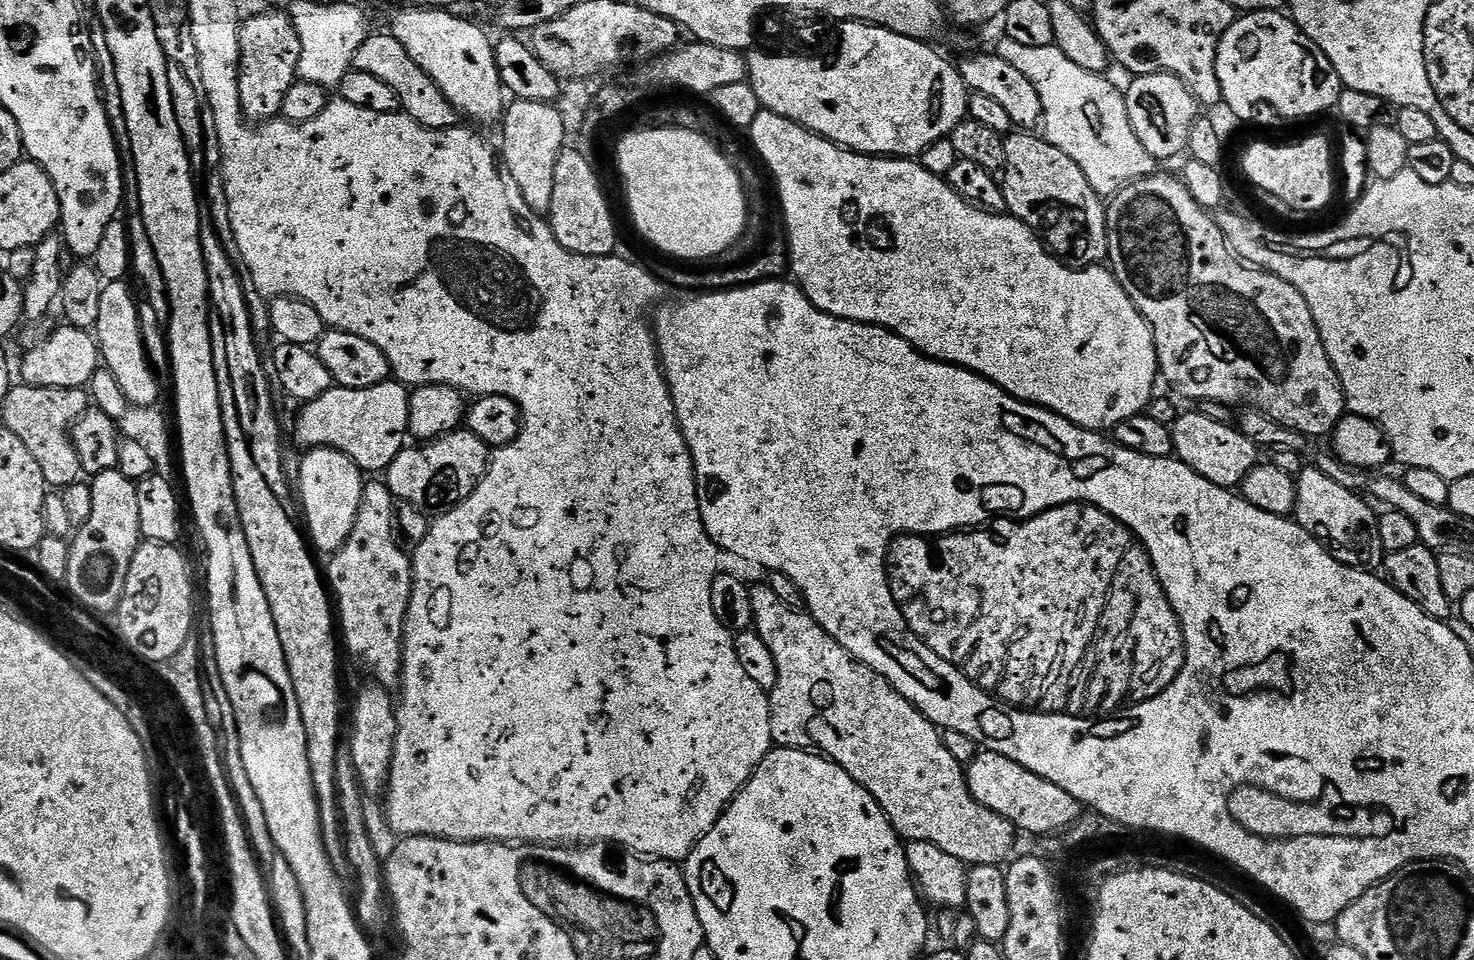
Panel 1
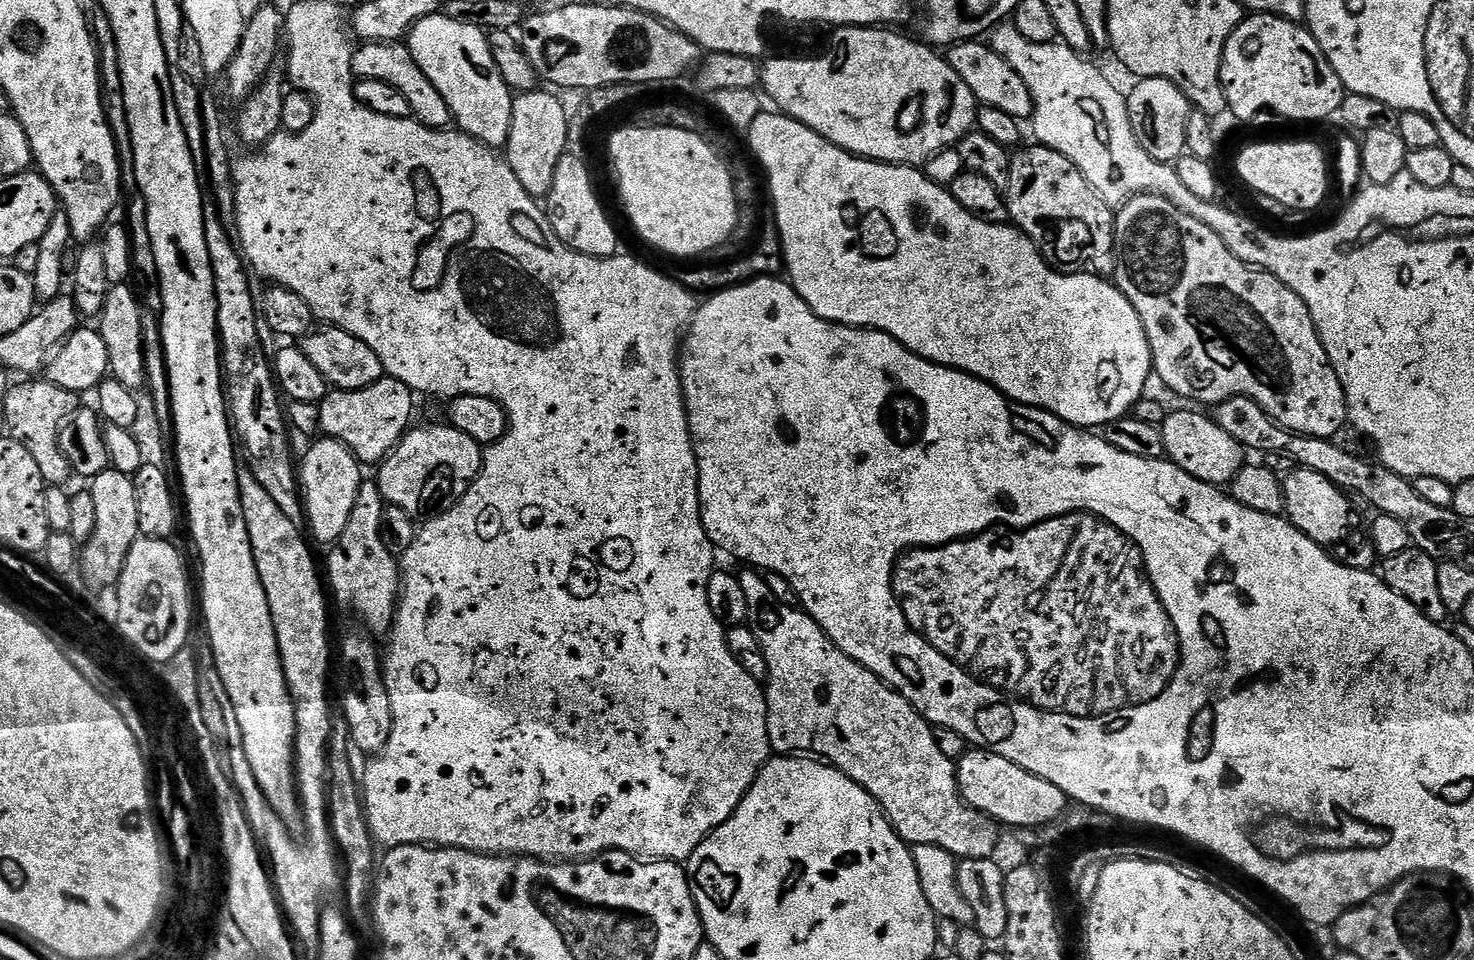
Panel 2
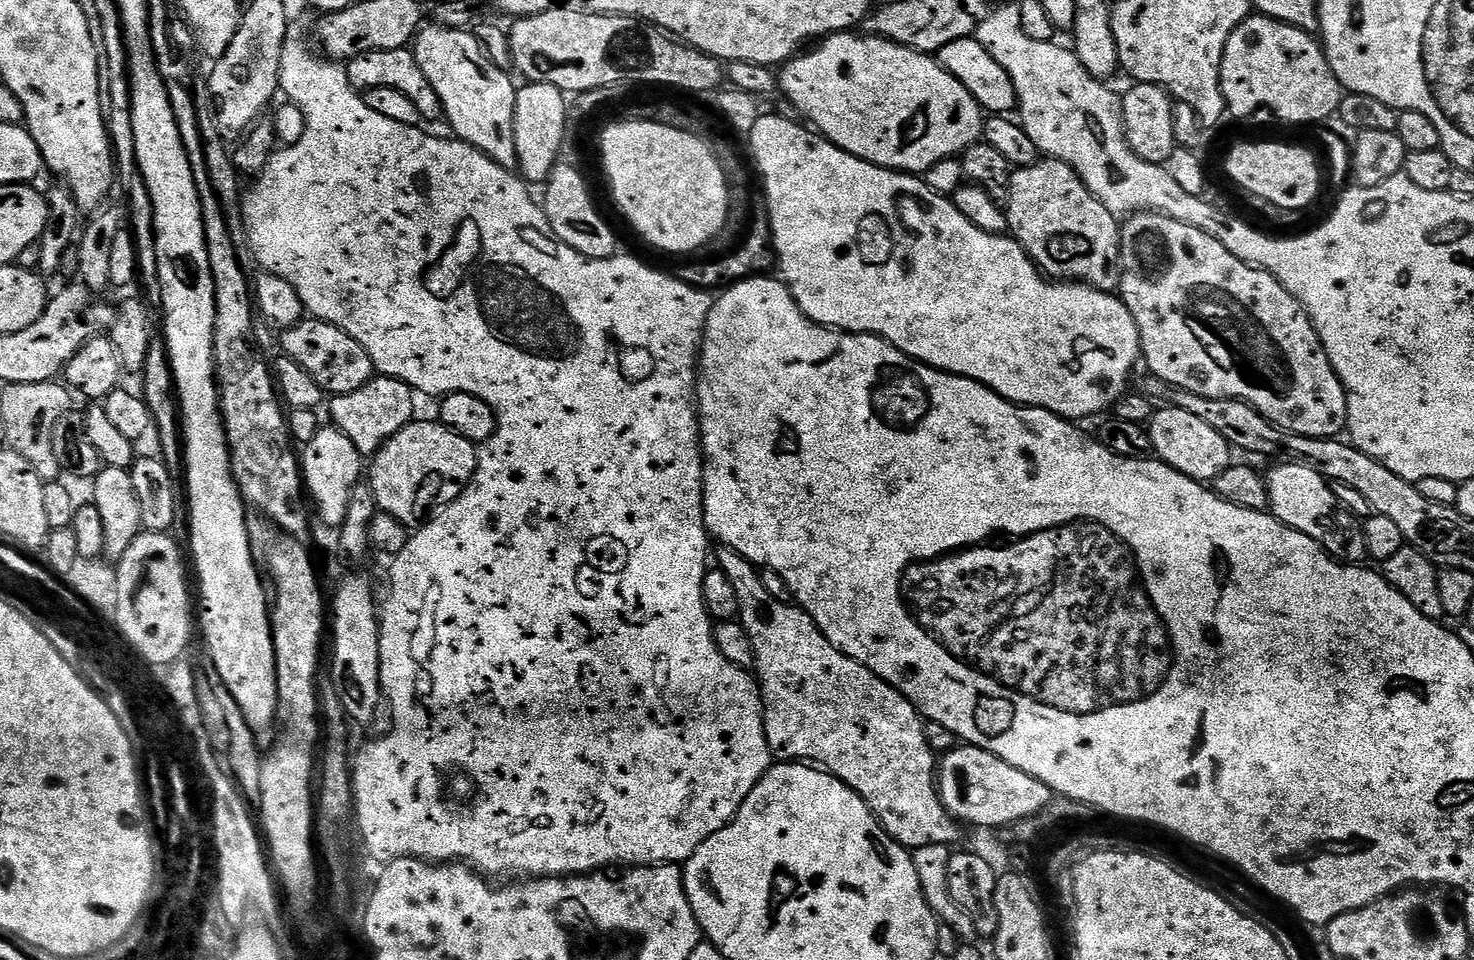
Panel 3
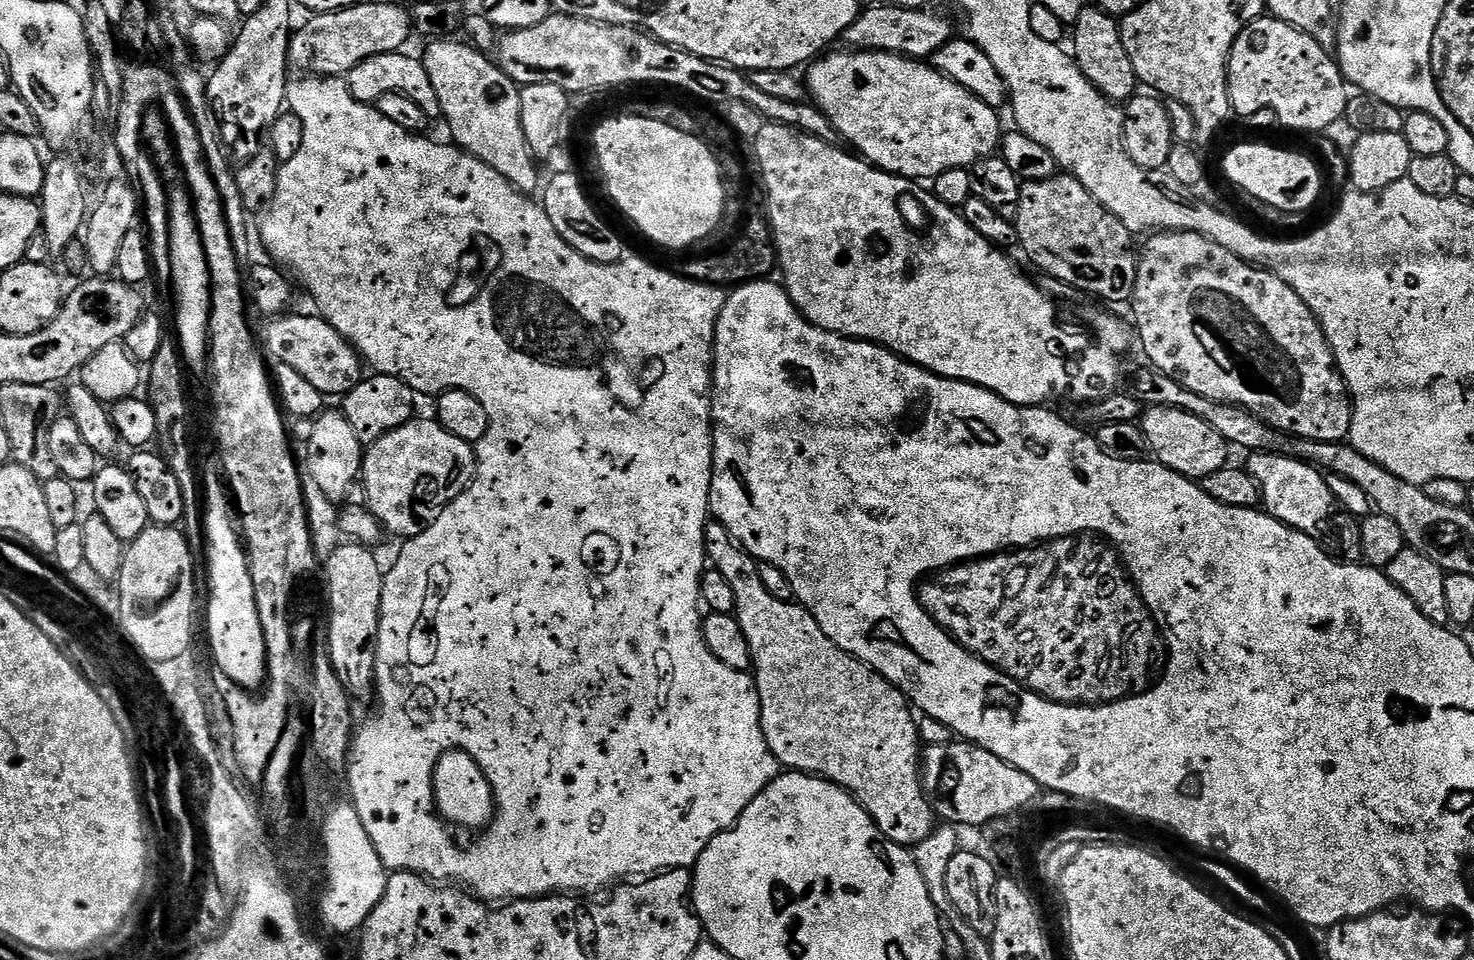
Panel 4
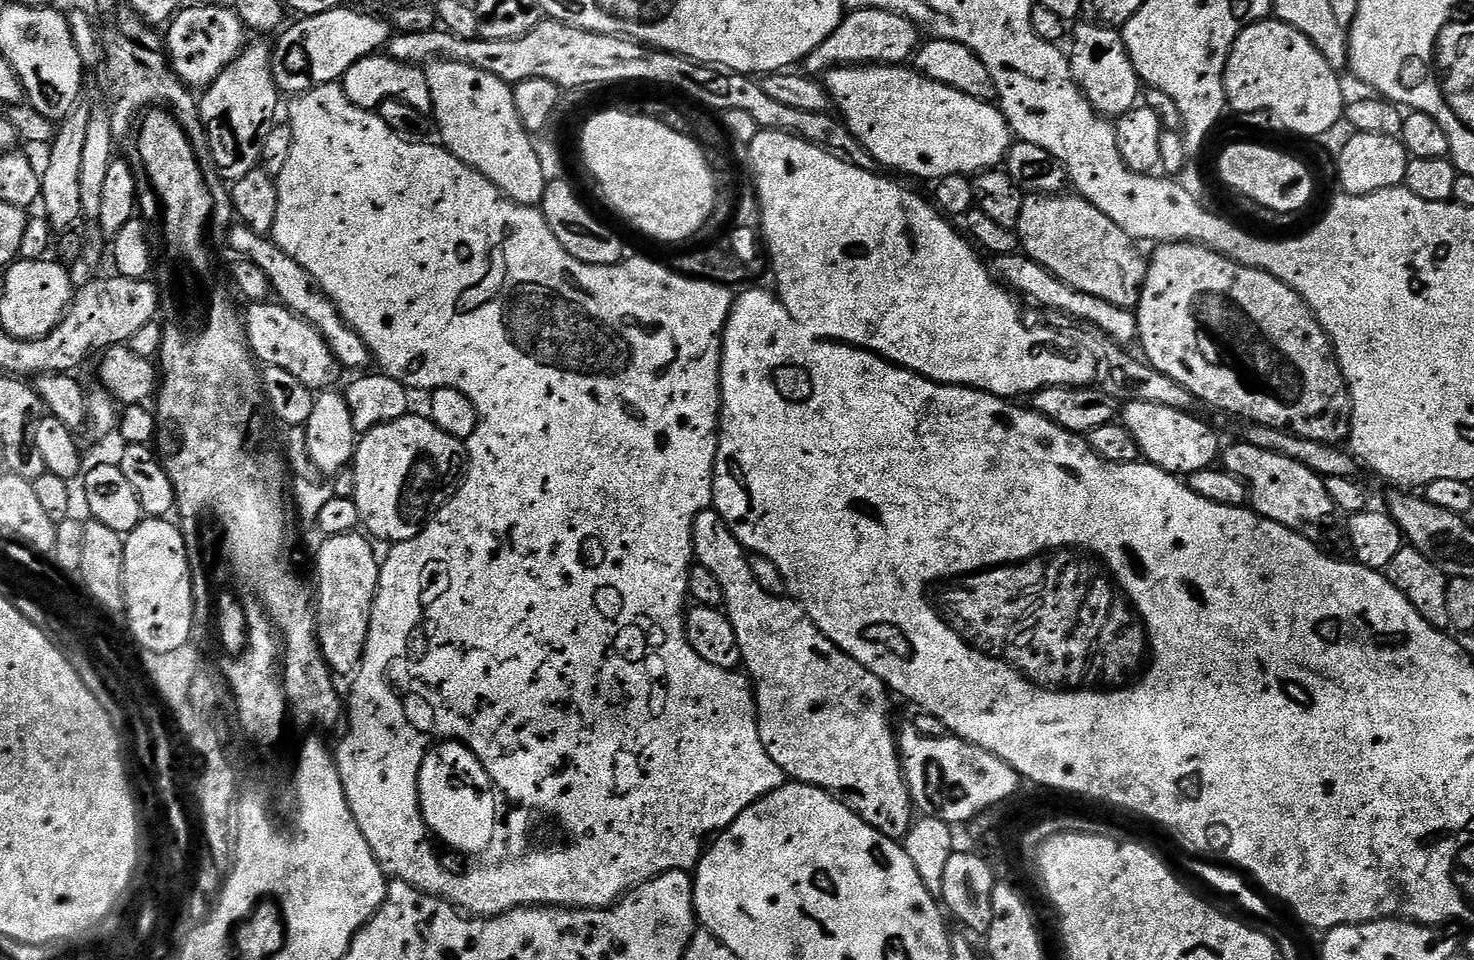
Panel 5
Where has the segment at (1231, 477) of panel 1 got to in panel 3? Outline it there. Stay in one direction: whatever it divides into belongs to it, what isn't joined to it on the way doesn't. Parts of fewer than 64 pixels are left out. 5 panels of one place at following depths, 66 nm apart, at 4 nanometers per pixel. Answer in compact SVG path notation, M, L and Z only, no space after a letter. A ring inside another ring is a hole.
M1171 406L1153 411L1152 419L1148 421L1148 433L1152 443L1155 459L1163 464L1169 464L1174 470L1186 474L1191 480L1214 482L1218 474L1222 474L1234 463L1234 449L1232 445L1218 434L1207 422L1202 422L1190 410L1182 410Z

